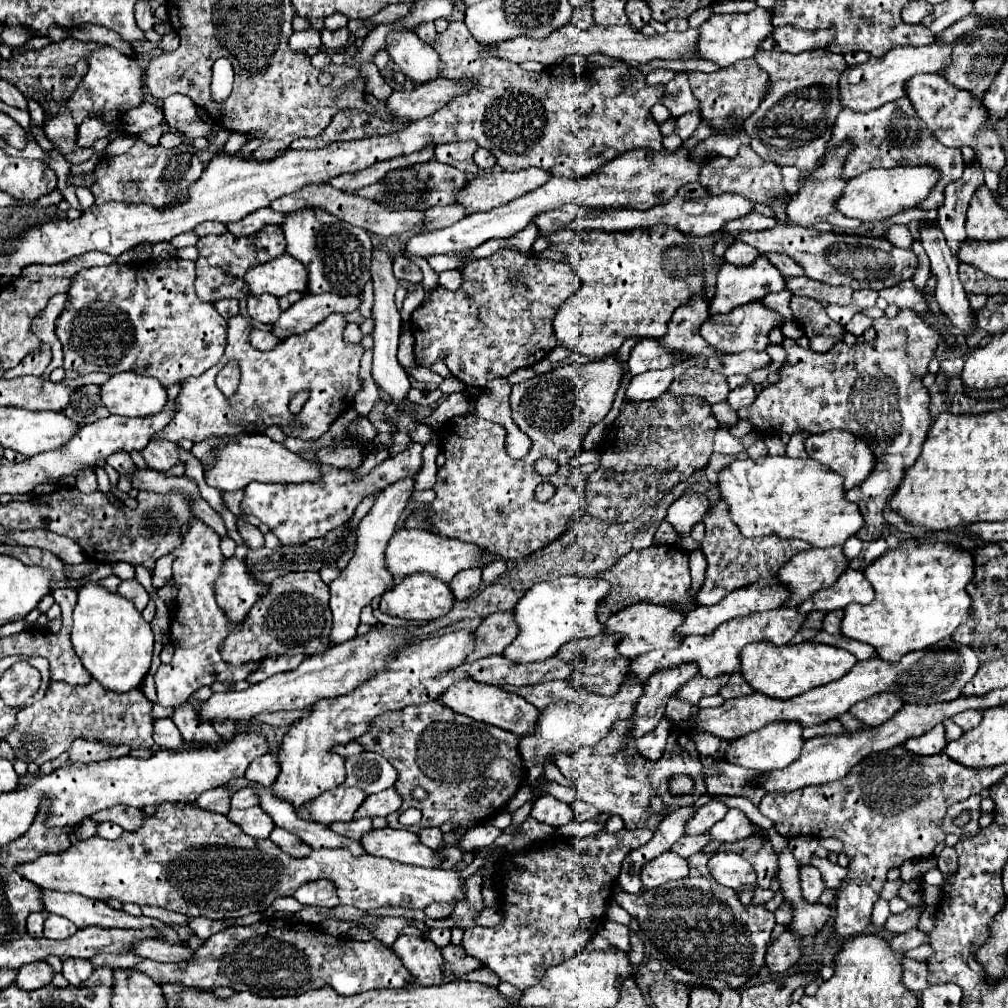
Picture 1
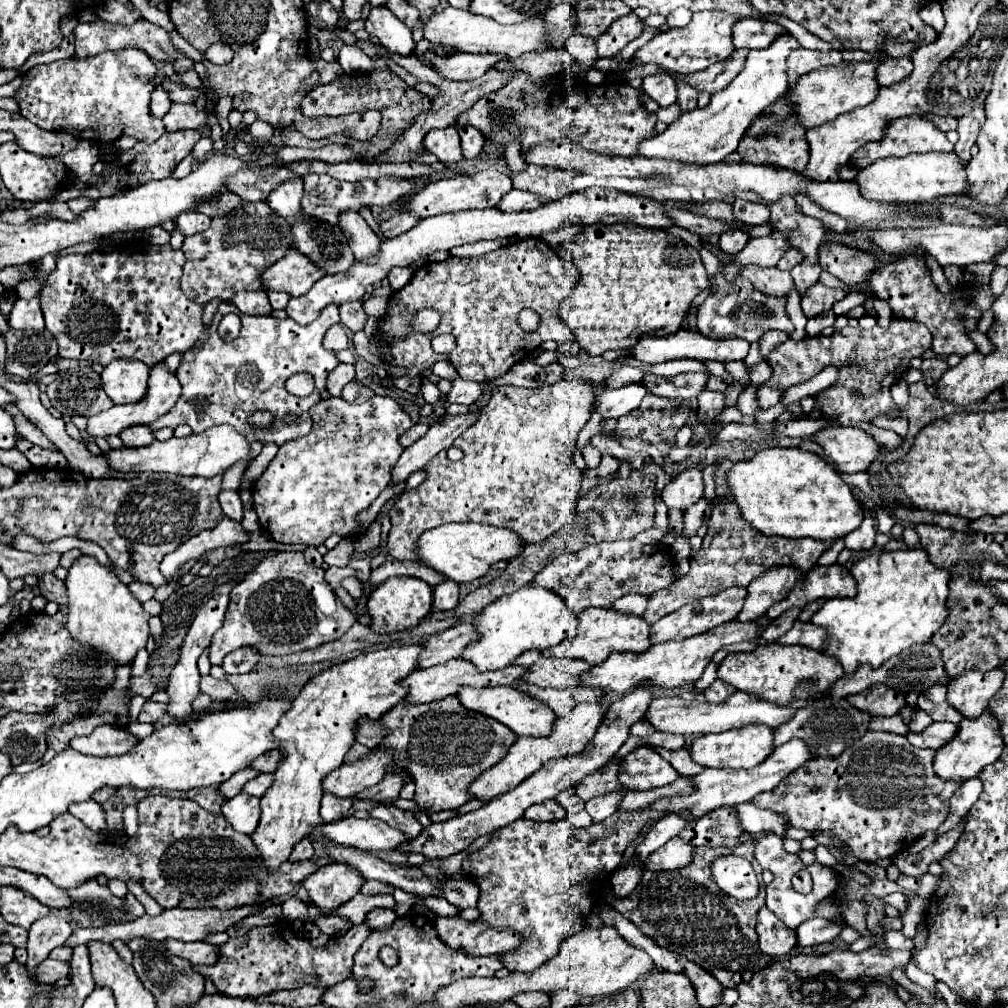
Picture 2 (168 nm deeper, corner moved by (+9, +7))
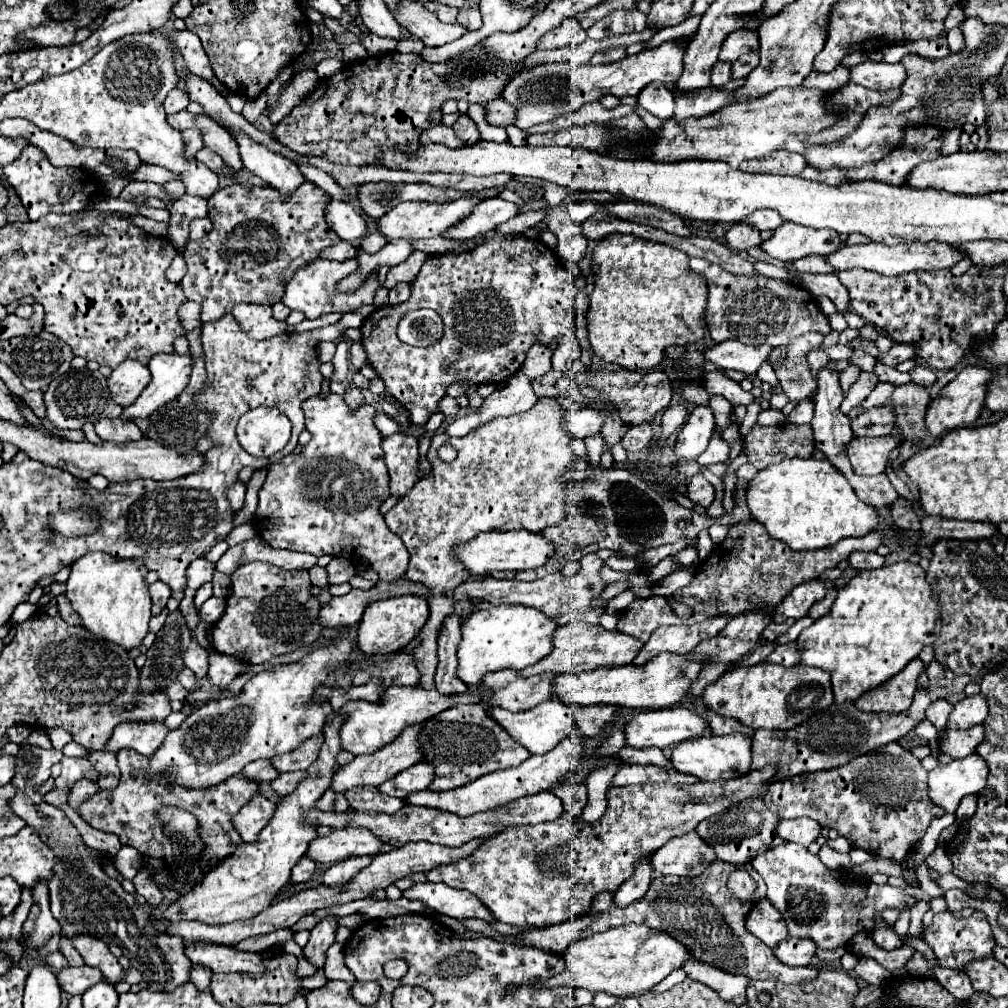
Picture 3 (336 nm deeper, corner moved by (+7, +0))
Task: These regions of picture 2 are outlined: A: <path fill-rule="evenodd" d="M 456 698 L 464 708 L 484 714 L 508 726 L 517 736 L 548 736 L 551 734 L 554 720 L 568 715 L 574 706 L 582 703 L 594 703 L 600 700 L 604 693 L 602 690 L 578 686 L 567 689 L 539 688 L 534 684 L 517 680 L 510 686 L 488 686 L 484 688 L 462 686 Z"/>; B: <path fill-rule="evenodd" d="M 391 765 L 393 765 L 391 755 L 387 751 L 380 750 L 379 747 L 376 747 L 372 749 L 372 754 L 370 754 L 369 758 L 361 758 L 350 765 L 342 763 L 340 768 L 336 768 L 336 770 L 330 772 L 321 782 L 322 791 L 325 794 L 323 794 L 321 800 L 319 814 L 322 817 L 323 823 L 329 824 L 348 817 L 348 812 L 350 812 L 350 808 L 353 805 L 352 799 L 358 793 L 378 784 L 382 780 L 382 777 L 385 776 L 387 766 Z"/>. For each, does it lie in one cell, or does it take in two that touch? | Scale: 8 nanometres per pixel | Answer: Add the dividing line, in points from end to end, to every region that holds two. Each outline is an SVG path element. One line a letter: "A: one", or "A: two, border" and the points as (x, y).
A: two, border (512, 685), (531, 698), (537, 699), (556, 717)
B: two, border (325, 793), (329, 792), (338, 798), (351, 799)

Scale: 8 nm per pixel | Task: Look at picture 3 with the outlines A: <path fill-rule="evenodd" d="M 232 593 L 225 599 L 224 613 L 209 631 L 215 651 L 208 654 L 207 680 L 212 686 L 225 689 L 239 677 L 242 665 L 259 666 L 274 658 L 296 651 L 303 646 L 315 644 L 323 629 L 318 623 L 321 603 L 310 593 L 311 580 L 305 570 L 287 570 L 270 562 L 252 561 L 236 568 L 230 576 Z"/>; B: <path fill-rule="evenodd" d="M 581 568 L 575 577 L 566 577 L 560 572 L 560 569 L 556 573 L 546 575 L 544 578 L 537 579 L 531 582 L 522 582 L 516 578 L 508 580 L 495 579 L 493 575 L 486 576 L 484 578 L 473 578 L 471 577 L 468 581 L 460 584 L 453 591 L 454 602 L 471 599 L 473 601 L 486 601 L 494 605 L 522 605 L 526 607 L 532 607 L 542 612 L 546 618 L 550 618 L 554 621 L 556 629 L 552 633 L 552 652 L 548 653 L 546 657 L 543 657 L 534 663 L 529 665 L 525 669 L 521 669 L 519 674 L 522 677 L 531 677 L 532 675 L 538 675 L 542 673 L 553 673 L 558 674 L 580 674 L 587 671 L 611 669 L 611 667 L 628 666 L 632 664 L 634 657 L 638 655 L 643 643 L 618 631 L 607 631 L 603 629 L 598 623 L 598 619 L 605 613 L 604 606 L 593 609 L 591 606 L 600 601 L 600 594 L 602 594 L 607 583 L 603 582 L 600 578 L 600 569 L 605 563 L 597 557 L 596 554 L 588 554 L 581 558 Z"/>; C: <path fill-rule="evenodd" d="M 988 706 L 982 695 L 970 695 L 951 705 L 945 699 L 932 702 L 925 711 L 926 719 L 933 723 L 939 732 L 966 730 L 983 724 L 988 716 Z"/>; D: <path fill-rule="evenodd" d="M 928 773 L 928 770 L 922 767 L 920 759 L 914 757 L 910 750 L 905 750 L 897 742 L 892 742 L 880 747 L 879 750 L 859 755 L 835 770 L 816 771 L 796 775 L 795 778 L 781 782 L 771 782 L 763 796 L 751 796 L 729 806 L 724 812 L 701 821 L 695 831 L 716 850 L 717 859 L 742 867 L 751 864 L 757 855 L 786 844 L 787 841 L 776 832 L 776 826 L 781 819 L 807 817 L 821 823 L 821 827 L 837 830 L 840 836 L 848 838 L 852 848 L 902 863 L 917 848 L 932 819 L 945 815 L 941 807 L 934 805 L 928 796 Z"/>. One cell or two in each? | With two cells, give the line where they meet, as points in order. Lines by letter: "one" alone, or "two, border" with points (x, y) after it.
A: two, border (215, 650), (237, 658), (242, 664)
B: two, border (597, 624), (577, 619), (556, 626)
C: two, border (953, 705), (947, 718), (942, 730)
D: two, border (763, 796), (766, 805), (781, 818)

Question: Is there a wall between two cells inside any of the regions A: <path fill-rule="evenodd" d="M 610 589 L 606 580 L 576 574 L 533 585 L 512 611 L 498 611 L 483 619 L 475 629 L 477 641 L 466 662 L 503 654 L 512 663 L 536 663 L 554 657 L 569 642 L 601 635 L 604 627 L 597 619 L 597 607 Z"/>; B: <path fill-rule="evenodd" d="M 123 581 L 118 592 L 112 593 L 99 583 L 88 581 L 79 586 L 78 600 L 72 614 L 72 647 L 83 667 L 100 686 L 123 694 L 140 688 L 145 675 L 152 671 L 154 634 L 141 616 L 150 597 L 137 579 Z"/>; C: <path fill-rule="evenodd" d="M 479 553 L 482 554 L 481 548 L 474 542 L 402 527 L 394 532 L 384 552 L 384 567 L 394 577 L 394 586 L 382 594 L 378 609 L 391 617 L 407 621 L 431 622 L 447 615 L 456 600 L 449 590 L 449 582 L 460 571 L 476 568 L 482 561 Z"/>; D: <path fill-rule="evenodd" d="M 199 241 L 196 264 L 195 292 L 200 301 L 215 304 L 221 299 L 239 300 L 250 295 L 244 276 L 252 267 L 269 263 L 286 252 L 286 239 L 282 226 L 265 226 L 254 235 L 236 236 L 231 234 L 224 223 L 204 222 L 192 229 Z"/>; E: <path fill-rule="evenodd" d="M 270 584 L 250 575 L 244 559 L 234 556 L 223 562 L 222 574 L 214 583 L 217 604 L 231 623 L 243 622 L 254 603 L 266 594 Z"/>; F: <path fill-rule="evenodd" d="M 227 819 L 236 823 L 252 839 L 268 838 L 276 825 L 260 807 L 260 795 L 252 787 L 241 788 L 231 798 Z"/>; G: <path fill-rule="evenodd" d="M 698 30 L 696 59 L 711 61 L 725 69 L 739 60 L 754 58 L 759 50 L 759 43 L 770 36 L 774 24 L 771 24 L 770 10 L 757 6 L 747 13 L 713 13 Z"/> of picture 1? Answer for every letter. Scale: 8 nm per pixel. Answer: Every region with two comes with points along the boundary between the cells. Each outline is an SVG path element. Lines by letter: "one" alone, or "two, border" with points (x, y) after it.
A: two, border (512, 611), (517, 633), (502, 653)
B: two, border (118, 592), (126, 596), (140, 612)
C: two, border (394, 582), (408, 574), (426, 572), (447, 584)
D: two, border (227, 231), (221, 234), (205, 234), (200, 238)
E: one
F: two, border (259, 805), (256, 804), (248, 808), (232, 808)
G: one

